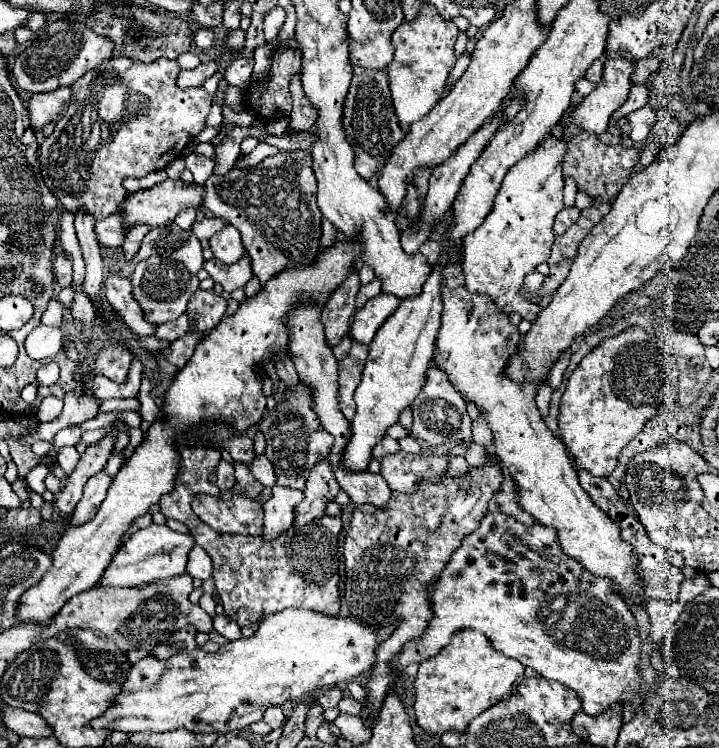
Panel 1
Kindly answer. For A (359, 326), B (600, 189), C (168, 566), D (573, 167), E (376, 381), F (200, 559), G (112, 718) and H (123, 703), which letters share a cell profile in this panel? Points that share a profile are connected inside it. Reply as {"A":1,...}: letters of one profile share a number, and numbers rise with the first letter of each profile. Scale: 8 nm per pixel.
{"A":1,"B":2,"C":3,"D":2,"E":4,"F":5,"G":6,"H":6}

